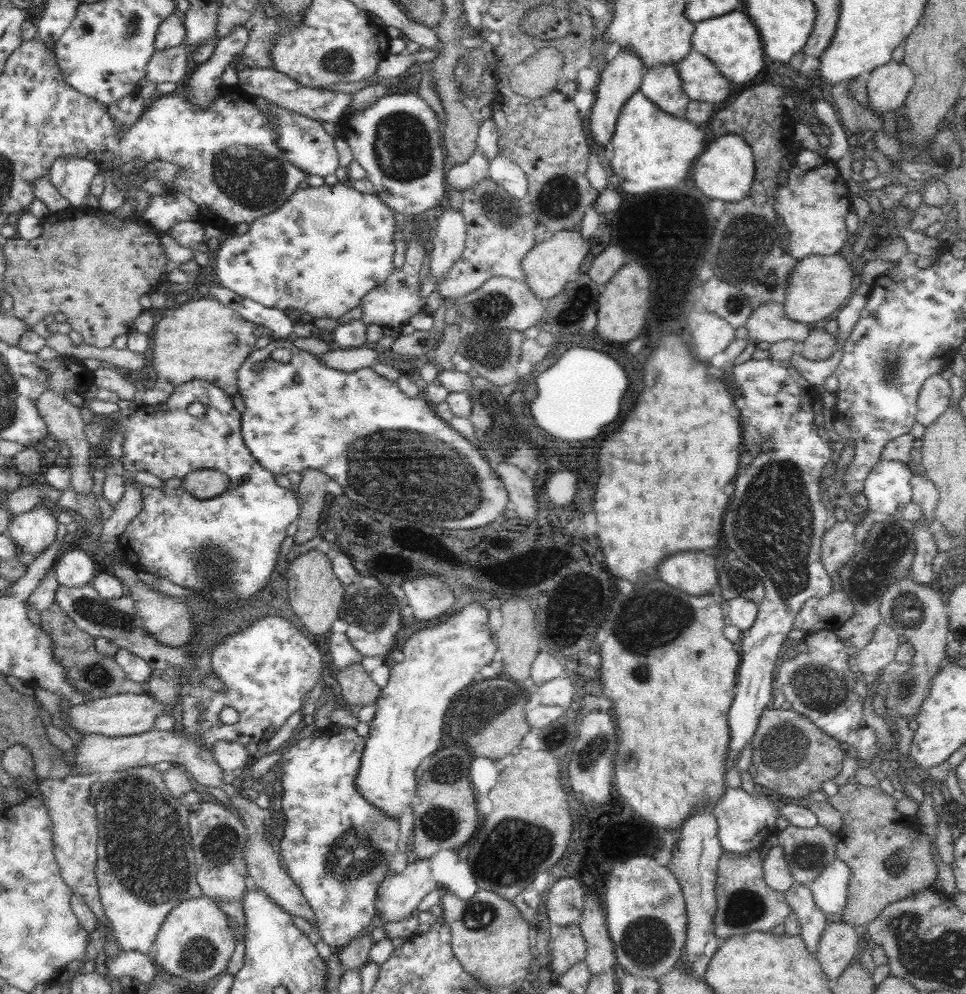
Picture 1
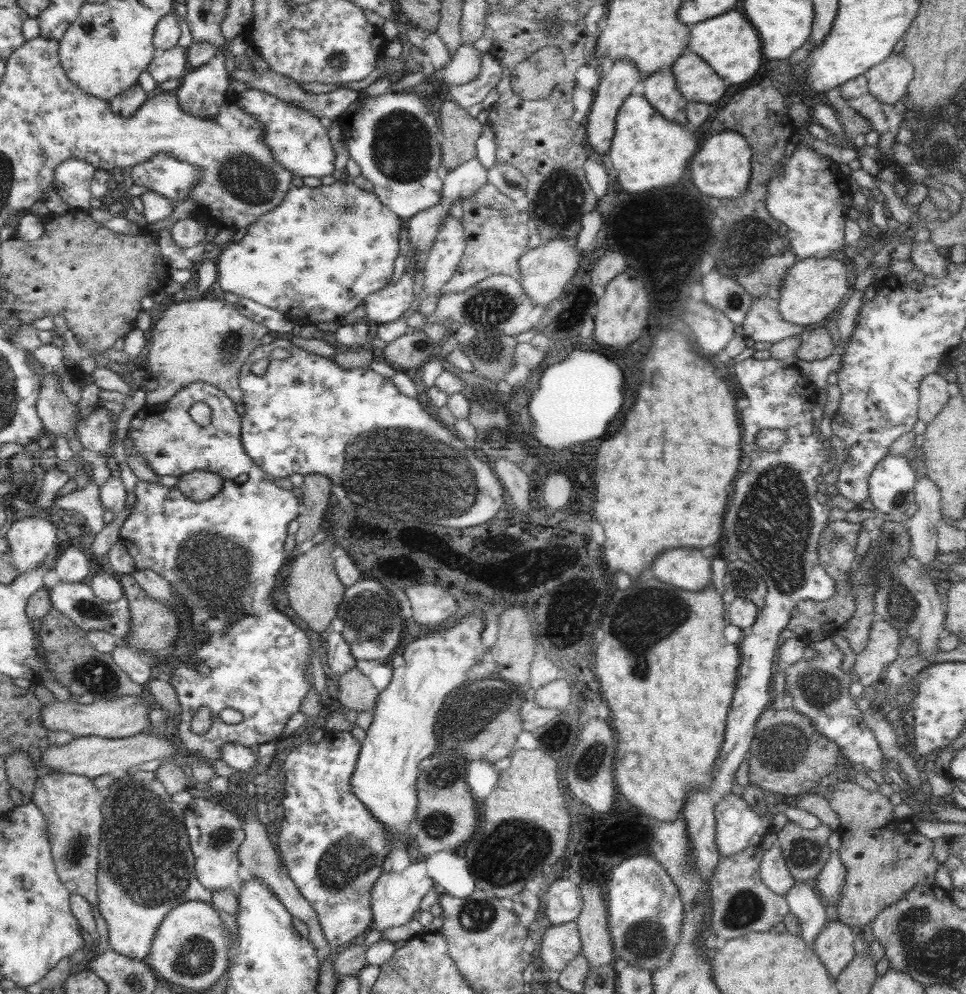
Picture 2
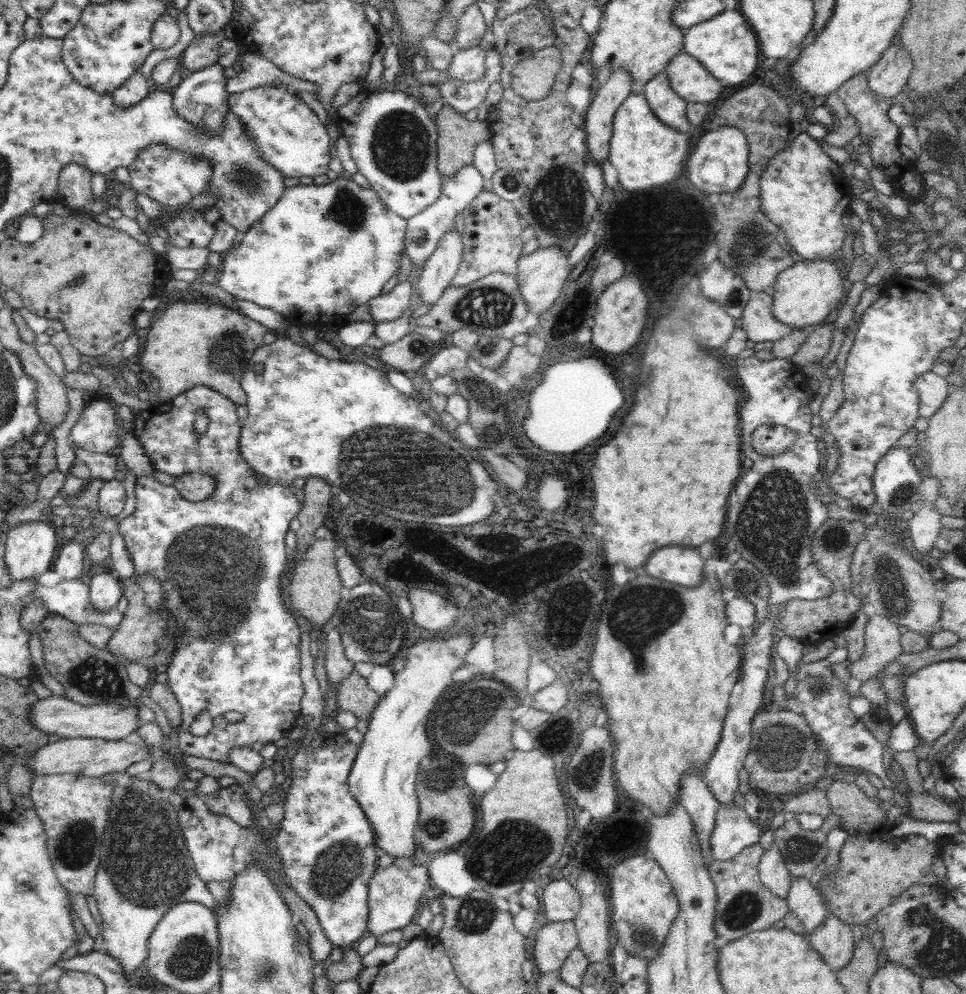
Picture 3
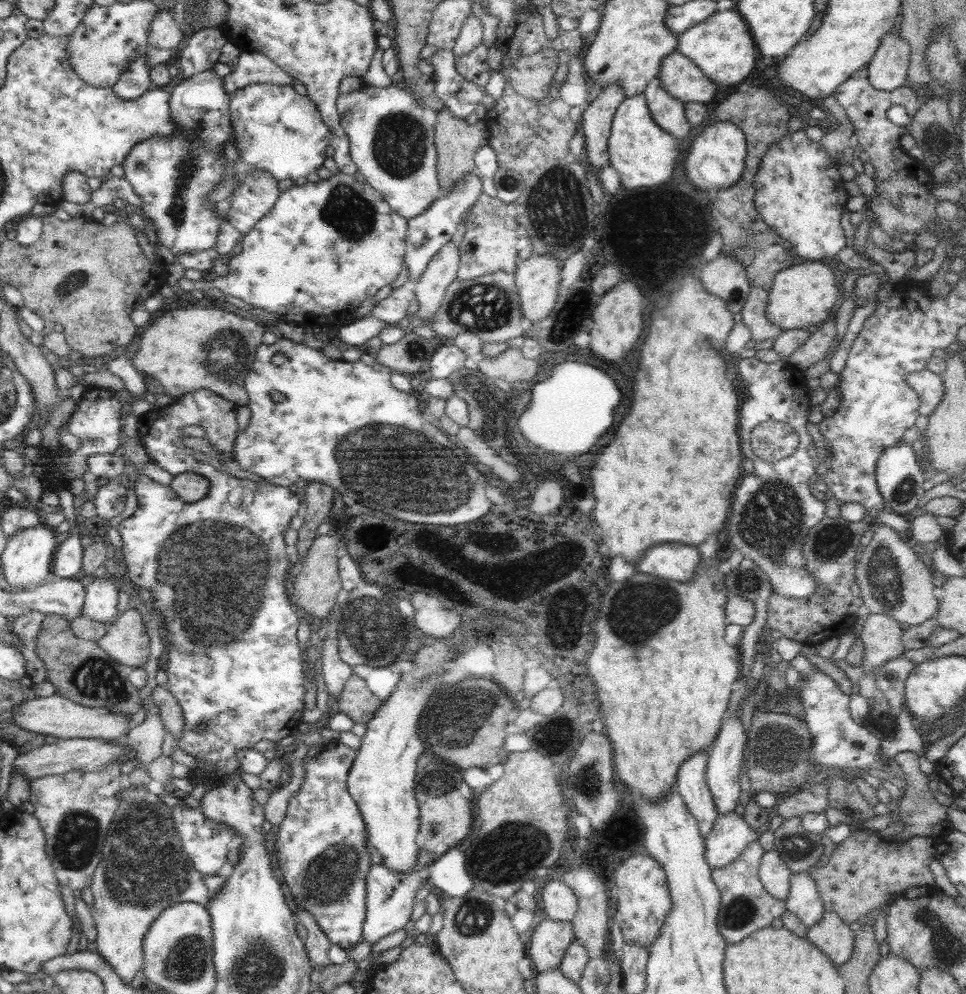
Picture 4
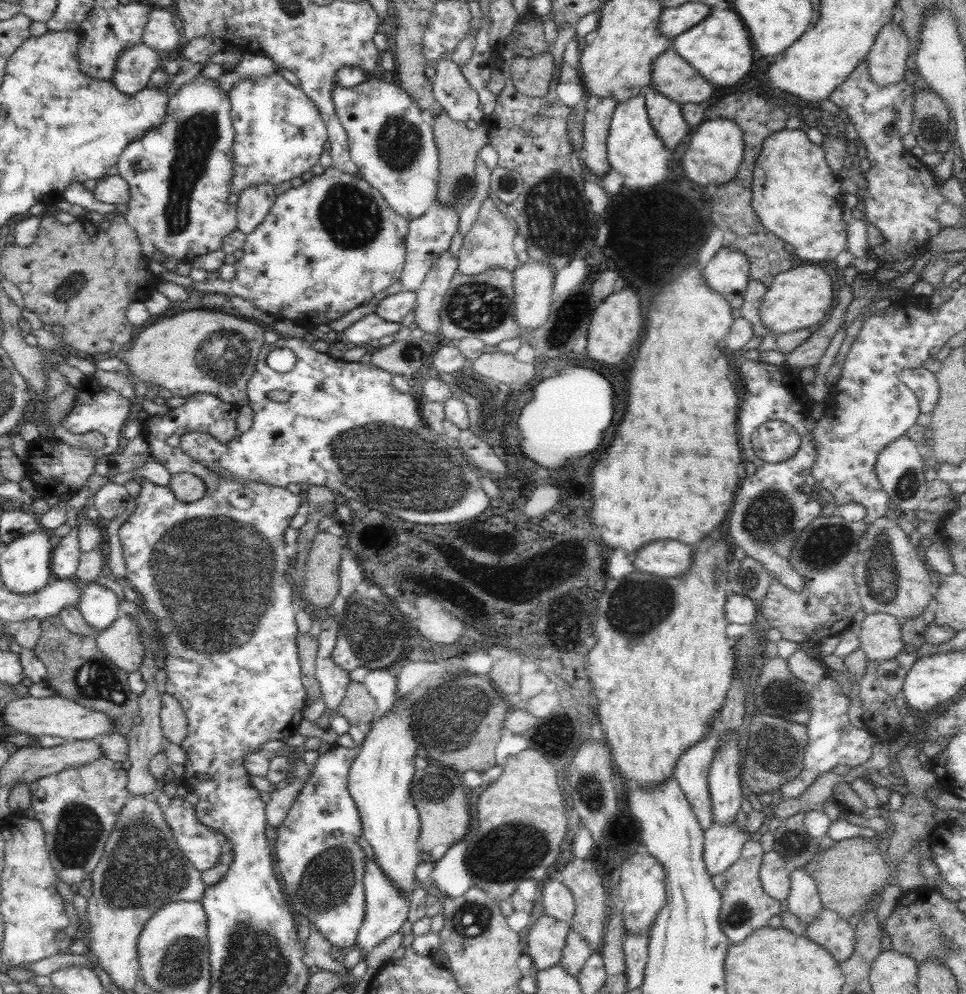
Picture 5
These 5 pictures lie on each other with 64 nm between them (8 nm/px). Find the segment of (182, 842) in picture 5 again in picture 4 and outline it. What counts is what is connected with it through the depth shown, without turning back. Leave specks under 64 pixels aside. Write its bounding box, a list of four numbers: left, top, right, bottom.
[170,797,237,876]

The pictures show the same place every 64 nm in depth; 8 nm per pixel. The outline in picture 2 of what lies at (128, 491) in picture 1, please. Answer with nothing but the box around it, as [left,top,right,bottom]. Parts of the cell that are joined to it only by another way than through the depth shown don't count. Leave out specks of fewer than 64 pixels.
[90,492,136,557]

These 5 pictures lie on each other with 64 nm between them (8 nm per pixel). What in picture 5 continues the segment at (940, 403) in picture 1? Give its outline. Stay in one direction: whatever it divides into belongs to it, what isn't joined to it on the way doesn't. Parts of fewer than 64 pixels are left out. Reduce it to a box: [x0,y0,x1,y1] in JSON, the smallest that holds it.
[898,368,940,413]

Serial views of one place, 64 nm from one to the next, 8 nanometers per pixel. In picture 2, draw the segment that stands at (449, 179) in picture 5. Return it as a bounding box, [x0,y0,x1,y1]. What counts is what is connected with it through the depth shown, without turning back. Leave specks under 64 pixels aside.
[437,97,482,169]

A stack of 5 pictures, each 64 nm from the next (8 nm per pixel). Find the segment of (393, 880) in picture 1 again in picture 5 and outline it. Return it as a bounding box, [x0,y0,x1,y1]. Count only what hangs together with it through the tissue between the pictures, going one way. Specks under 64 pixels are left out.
[355,858,410,958]

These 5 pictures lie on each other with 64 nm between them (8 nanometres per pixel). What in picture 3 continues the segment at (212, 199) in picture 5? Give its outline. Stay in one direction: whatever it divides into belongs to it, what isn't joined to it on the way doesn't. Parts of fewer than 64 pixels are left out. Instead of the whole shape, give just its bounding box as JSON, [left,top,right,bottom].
[127,61,229,248]

